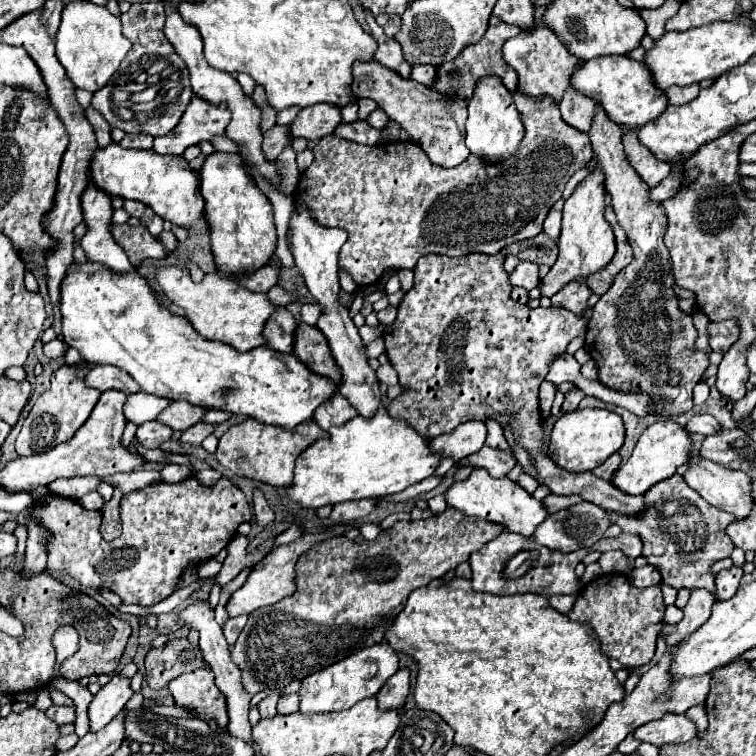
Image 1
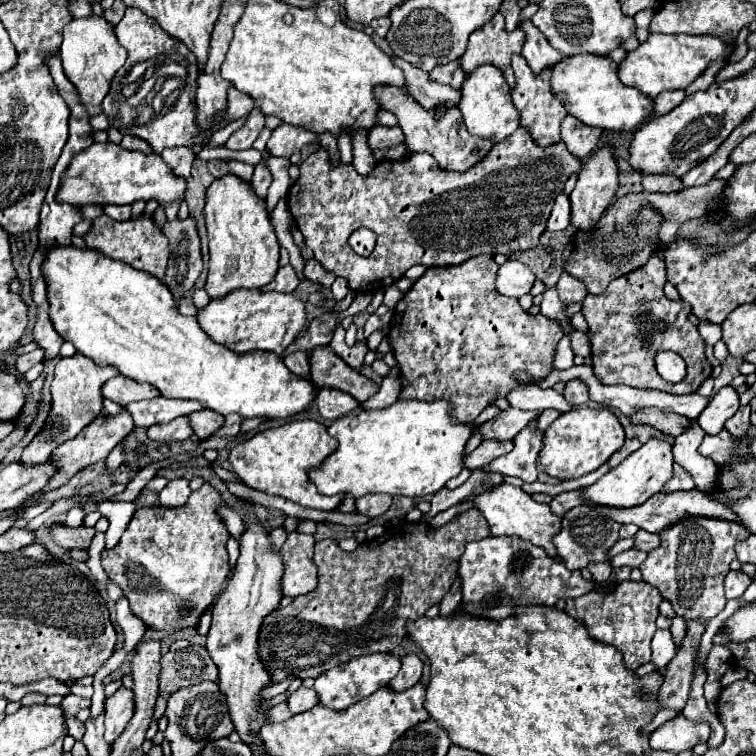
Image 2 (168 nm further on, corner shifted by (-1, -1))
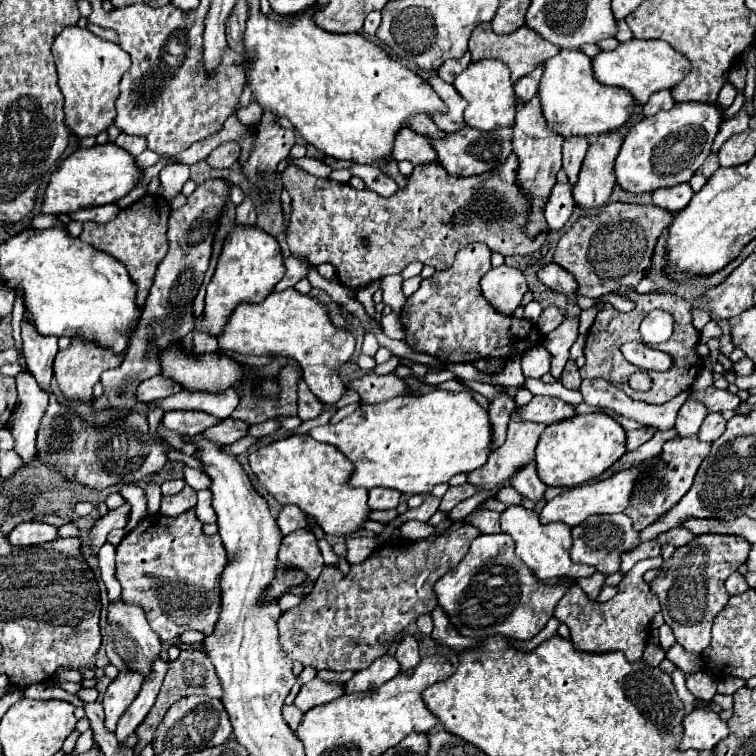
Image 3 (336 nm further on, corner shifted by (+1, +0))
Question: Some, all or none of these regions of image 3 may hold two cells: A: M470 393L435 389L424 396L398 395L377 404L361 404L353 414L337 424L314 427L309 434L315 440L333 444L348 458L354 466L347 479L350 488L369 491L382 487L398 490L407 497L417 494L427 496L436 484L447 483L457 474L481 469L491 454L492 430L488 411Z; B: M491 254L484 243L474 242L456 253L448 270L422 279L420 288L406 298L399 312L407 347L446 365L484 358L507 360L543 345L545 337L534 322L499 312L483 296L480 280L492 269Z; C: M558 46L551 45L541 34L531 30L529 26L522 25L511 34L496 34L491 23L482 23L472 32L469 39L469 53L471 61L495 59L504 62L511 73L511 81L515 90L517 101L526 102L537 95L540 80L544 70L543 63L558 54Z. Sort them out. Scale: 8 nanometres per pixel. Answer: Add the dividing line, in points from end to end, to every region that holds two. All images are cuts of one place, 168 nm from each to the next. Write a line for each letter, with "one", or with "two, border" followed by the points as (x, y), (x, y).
A: one
B: one
C: two, border (542, 64), (537, 64), (527, 74), (513, 83)

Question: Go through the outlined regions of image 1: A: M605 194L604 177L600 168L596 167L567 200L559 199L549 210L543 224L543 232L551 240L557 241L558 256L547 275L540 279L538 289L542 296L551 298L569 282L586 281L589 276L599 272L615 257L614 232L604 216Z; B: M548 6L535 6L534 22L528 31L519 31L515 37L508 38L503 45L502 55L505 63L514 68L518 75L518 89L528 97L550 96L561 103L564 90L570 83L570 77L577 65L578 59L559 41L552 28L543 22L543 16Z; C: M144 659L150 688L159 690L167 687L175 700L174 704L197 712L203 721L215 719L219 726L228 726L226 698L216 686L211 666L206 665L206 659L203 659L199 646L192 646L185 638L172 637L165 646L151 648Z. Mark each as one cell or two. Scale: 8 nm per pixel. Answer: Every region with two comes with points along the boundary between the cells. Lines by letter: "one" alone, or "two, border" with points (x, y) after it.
A: two, border (564, 201), (561, 211), (561, 227), (557, 241)
B: one
C: two, border (205, 665), (203, 664), (195, 669), (181, 673), (171, 680), (167, 686)

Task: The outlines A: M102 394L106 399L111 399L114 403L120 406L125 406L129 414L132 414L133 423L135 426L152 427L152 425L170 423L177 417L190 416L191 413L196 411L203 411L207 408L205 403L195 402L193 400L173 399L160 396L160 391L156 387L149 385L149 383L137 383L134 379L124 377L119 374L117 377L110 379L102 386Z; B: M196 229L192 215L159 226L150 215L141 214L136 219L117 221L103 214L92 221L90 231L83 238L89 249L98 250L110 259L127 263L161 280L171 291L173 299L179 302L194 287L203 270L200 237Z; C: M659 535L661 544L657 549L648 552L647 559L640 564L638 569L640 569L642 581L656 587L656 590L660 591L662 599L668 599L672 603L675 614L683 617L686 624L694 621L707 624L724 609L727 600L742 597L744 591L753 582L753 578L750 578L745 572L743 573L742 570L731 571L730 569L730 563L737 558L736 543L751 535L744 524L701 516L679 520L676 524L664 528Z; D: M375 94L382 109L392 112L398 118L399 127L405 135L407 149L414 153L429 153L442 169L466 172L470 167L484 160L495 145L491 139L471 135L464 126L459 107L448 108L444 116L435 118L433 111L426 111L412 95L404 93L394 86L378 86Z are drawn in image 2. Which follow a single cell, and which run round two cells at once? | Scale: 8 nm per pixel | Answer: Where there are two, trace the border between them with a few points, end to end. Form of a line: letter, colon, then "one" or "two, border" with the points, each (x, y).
A: two, border (159, 396), (133, 400), (124, 405)
B: two, border (161, 226), (160, 229), (168, 239), (169, 246), (169, 256), (161, 280)
C: two, border (730, 569), (723, 578), (724, 596), (727, 599)
D: one

